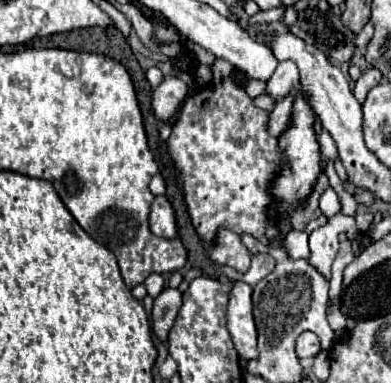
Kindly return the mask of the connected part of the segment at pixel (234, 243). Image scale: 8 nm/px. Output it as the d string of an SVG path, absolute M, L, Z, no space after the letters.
M222 228L218 231L213 244L208 247L210 259L219 265L226 265L236 269L238 273L246 273L250 269L250 251L242 245L240 237Z

